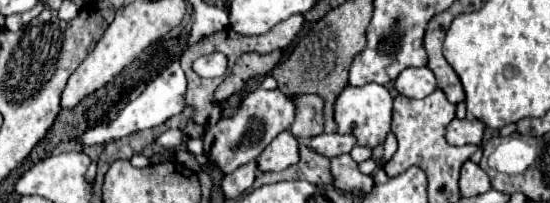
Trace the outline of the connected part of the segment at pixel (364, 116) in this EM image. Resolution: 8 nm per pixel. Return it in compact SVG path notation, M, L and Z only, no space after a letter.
M367 84L361 88L347 86L347 90L343 90L343 94L339 94L339 98L335 100L335 120L337 120L339 132L355 134L359 146L375 148L377 144L383 144L387 134L391 132L389 130L391 106L393 106L393 98L391 98L389 90L381 84Z

